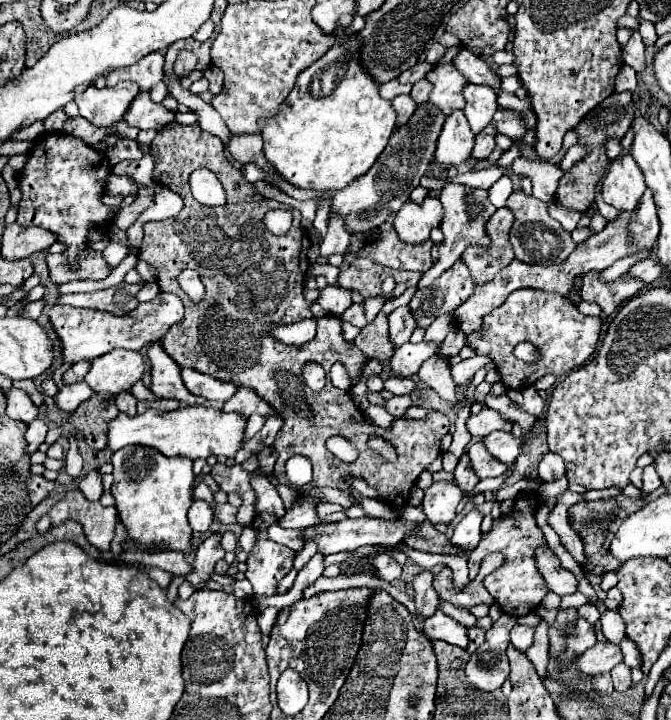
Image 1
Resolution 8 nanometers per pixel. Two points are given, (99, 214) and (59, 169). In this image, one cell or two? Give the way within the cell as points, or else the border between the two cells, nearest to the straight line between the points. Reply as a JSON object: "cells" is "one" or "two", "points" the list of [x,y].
{"cells":"one","points":[[71,194]]}

